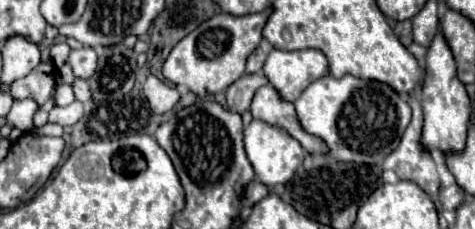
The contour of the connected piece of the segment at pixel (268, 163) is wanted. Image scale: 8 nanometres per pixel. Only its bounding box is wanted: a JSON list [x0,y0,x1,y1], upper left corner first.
[244,120,306,188]

